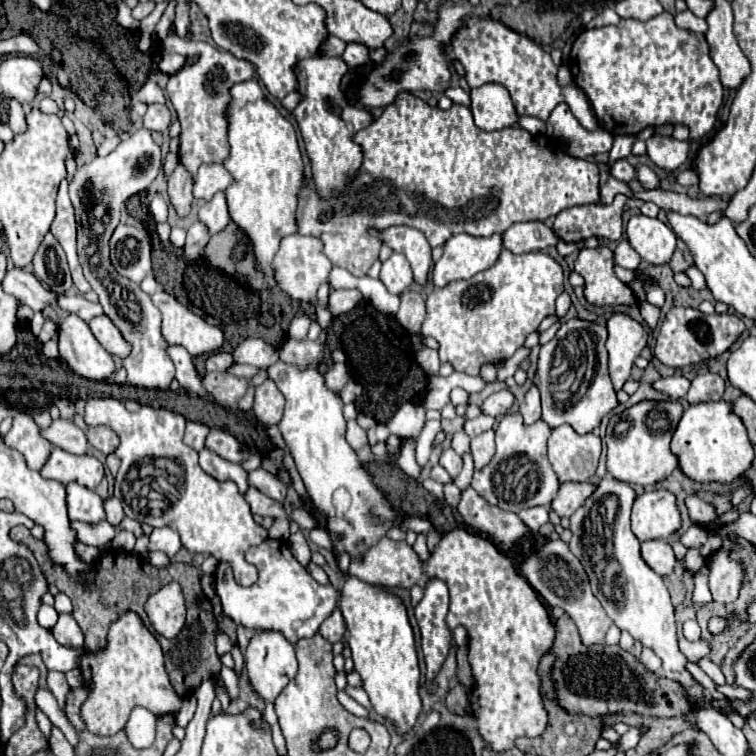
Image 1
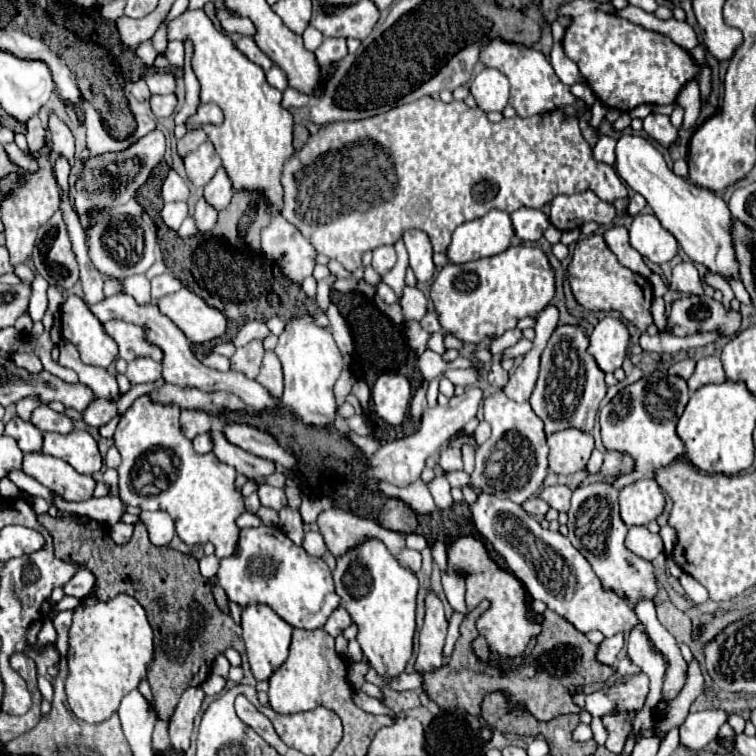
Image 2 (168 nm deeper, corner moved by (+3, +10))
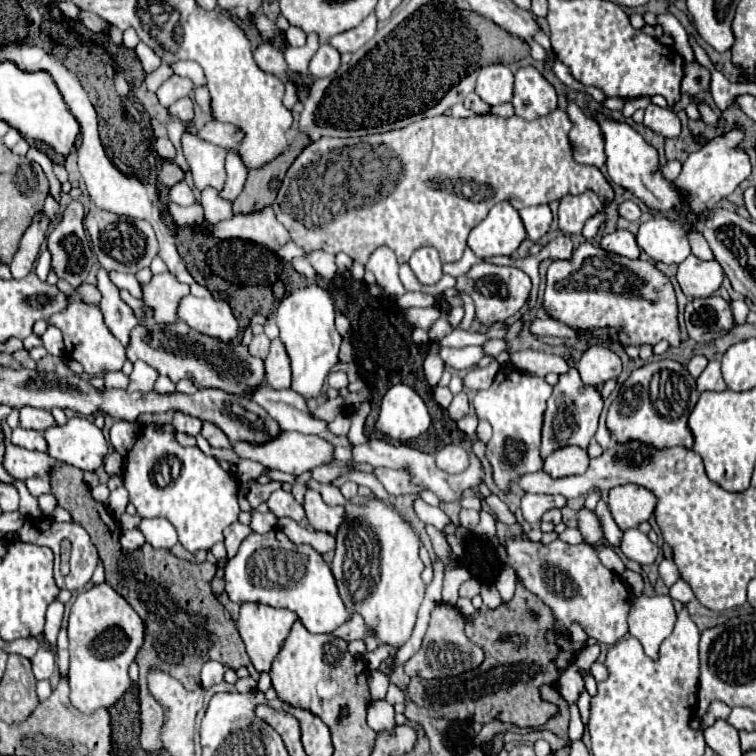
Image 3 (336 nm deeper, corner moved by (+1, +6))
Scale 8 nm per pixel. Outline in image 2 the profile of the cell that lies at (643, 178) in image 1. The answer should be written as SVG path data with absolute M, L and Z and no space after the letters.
M621 135L615 145L615 171L617 175L639 195L645 197L647 205L655 211L663 229L675 235L681 249L695 261L709 267L717 275L739 277L739 265L731 241L731 211L727 203L697 185L677 177L665 163L663 155L639 135Z

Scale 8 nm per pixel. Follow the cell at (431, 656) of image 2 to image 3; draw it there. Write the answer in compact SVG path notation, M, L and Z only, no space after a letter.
M439 603L431 613L431 623L421 649L405 663L405 675L421 679L441 679L441 677L453 677L457 673L481 665L483 653L481 649L477 649L477 645L473 645L467 639L463 627L465 627L465 617L459 613L459 609L449 609L443 603Z

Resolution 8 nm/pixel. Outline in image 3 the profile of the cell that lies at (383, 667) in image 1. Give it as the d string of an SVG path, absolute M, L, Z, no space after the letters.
M377 499L363 505L347 505L347 517L337 533L331 571L345 607L355 607L379 643L389 645L391 649L409 641L425 595L419 545L419 535L397 509L391 509Z

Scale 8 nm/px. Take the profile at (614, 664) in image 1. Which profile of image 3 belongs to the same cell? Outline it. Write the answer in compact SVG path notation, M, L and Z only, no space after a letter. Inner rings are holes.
M517 581L517 593L509 603L503 603L495 609L487 609L483 615L479 615L473 623L465 625L465 633L467 637L483 649L485 659L477 669L471 669L467 673L461 673L457 677L445 677L445 679L419 679L413 677L411 683L407 685L407 693L413 699L413 703L417 703L419 707L427 709L431 717L443 717L443 719L469 719L469 721L477 721L477 723L489 723L493 719L499 719L503 723L511 723L517 727L533 727L539 729L543 727L553 715L559 713L559 707L555 703L549 703L545 699L541 699L541 685L555 685L559 675L575 661L577 653L581 649L585 649L585 643L575 643L569 639L561 639L563 635L555 631L555 617L551 613L551 609L533 593L529 593L519 581ZM529 611L537 613L537 619L533 619L529 615ZM509 631L517 631L523 633L527 637L527 643L517 649L513 643L501 643L499 635L501 633L509 633Z

